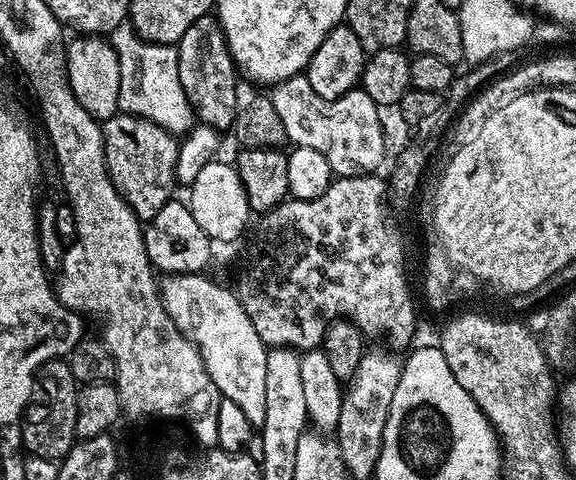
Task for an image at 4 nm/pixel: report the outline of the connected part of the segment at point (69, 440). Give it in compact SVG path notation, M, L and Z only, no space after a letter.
M66 358L51 359L35 372L35 384L31 390L31 400L23 410L23 451L61 461L69 449L77 442L77 397L79 387L69 369Z

